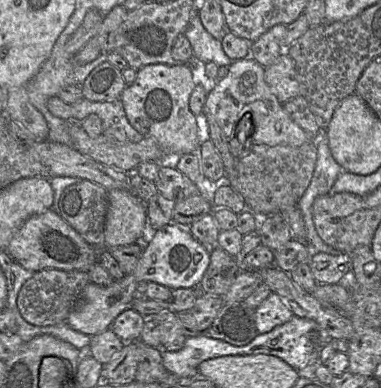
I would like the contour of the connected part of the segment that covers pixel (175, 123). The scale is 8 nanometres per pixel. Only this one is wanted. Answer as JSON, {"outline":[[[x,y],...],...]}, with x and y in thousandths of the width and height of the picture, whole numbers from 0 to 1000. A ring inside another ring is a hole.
{"outline":[[[394,165],[360,180],[354,206],[320,237],[315,255],[339,317],[375,353],[402,356],[438,402],[423,415],[420,428],[457,428],[462,405],[517,394],[525,381],[514,299],[496,278],[496,253],[514,222],[504,183],[491,165]]]}

